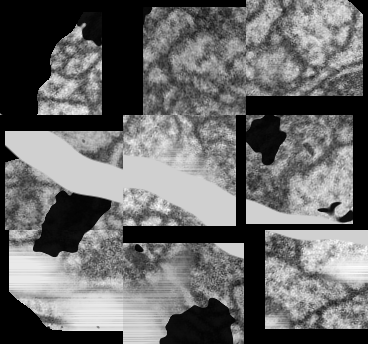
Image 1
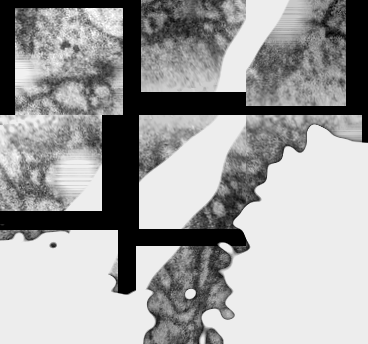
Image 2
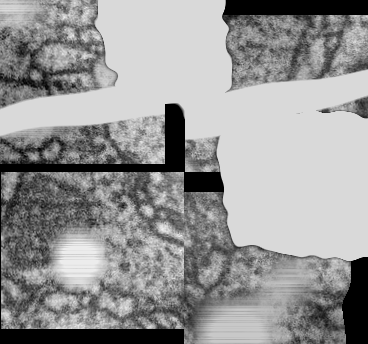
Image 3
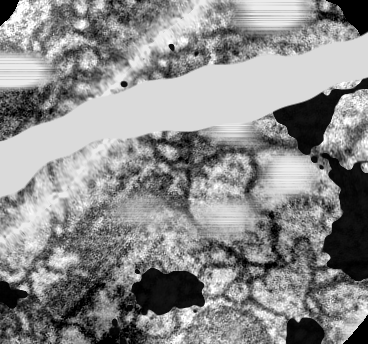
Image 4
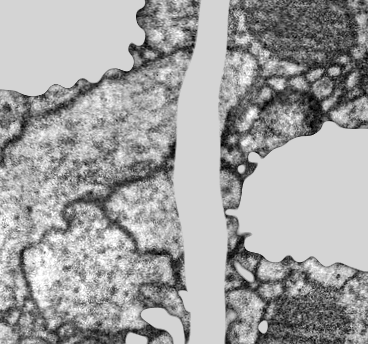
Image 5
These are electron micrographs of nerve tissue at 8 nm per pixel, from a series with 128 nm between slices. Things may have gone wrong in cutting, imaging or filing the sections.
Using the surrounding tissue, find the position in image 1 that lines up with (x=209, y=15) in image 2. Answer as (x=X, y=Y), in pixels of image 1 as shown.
(x=178, y=69)

